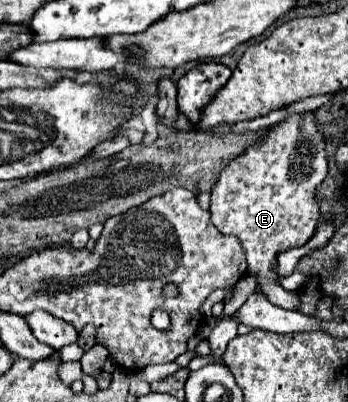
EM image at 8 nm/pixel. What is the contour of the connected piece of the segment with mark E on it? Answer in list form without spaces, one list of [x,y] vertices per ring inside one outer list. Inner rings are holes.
[[[301,113],[287,117],[285,121],[277,123],[267,139],[247,149],[235,163],[231,163],[219,175],[217,185],[211,191],[211,223],[225,235],[235,235],[241,241],[247,259],[247,273],[257,275],[259,289],[271,299],[271,303],[283,309],[295,309],[299,301],[293,297],[291,291],[285,291],[277,283],[277,255],[289,251],[293,247],[303,247],[315,233],[315,223],[319,219],[319,205],[315,203],[315,187],[327,175],[327,155],[323,135],[315,127],[311,113]]]

